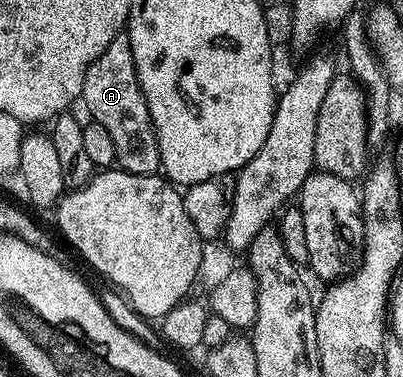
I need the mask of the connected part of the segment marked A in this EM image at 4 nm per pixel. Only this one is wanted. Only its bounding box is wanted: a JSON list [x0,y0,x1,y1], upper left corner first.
[80,31,162,175]

